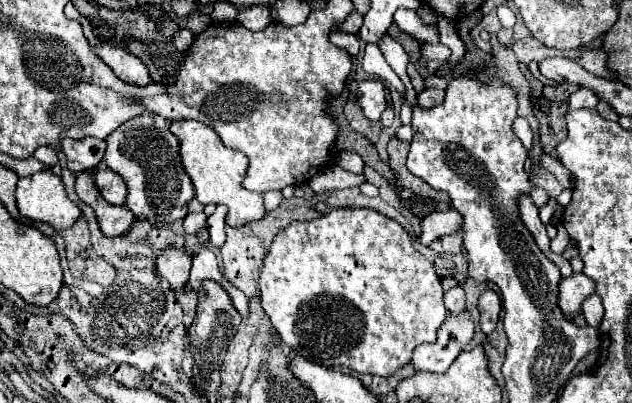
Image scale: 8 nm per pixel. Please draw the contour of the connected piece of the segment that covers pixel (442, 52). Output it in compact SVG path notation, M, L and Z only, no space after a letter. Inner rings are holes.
M423 44L423 50L421 50L421 64L425 64L427 60L439 60L439 62L445 62L449 60L449 50L447 46L433 46L433 44Z

